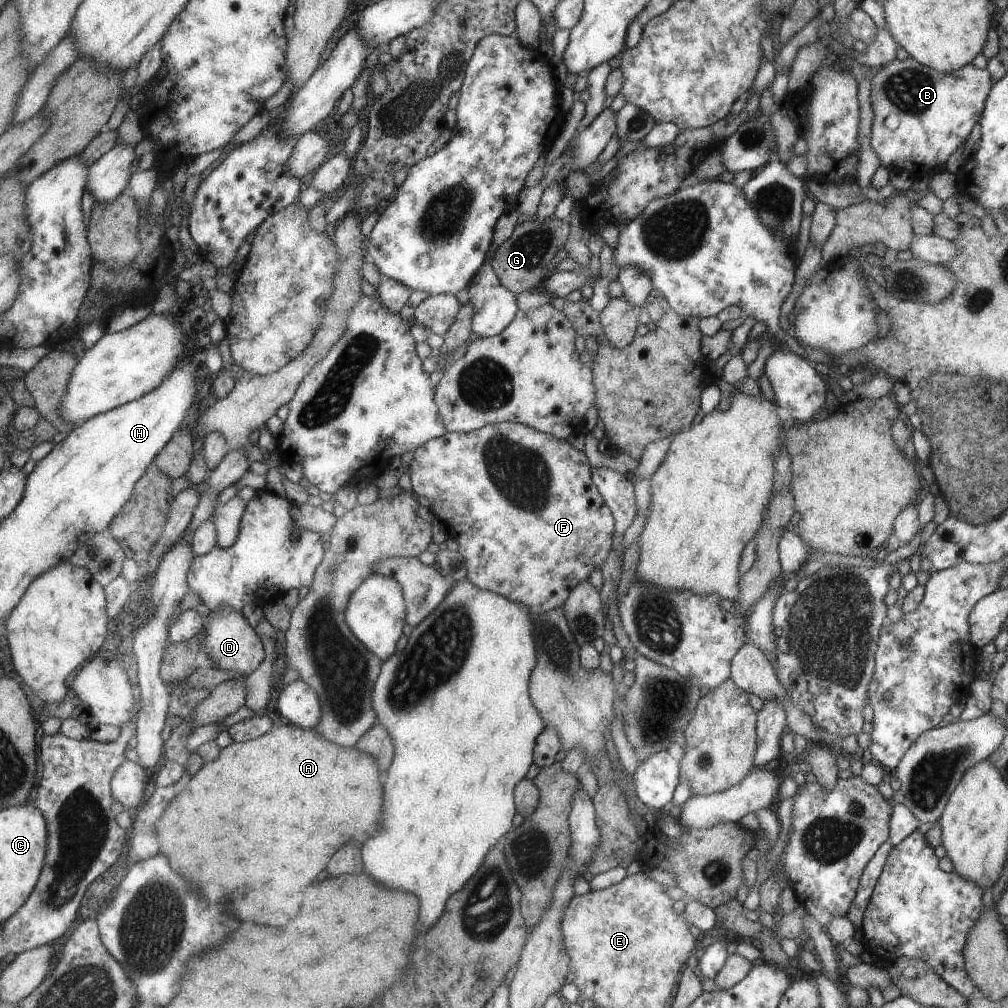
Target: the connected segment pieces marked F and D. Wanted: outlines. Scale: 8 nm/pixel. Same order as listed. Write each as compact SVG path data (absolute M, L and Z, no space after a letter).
M488 423L480 429L473 429L467 433L445 431L438 437L425 441L413 451L413 458L409 464L410 490L418 496L425 496L429 501L428 508L432 514L449 529L451 539L458 544L458 553L464 558L466 576L474 585L494 593L505 595L510 601L523 603L530 614L547 613L551 609L563 606L571 590L585 581L592 570L600 569L609 557L615 522L612 511L604 502L596 483L592 481L591 466L584 451L577 451L565 439L543 434L530 426L521 423Z
M224 605L221 609L211 611L211 620L205 620L205 636L203 647L209 661L214 663L215 668L241 673L244 675L255 672L263 660L265 660L265 646L257 632L251 628L246 619L246 612L237 612L232 606Z

